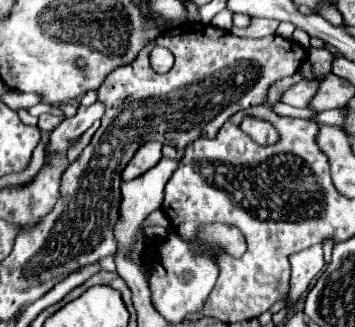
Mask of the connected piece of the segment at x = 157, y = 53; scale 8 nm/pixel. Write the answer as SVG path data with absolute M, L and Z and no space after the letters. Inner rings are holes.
M155 47L150 53L150 64L158 73L168 72L174 64L172 53L164 47Z

